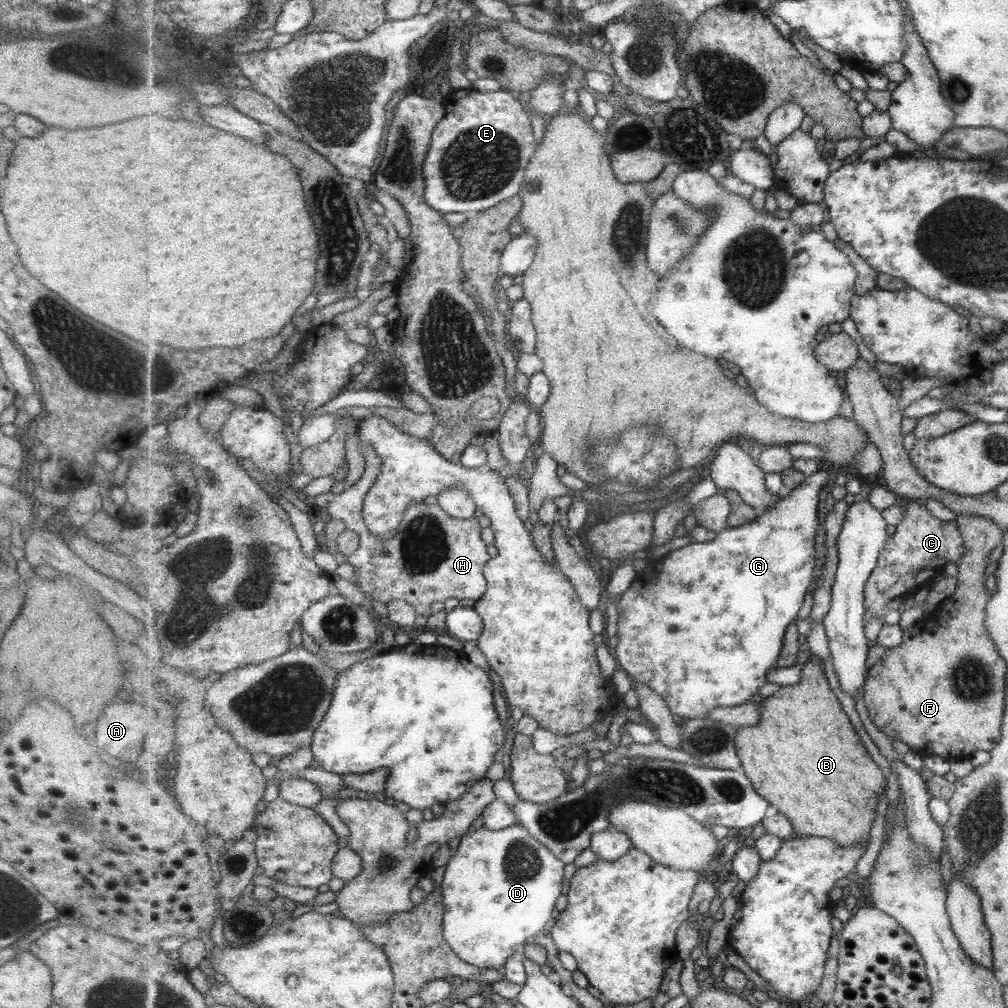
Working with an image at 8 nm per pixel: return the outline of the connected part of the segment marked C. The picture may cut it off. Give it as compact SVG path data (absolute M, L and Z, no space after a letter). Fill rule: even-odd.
M915 499L904 500L905 518L896 526L896 531L889 536L885 548L881 551L878 565L866 582L865 622L874 616L885 616L887 604L905 598L920 587L929 585L932 580L943 575L943 568L951 562L956 563L964 555L964 539L955 519L948 522L939 520L927 510L924 502Z

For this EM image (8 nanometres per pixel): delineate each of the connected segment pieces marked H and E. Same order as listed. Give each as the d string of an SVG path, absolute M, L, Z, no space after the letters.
M360 440L359 449L365 458L365 471L356 485L351 488L342 487L327 495L315 497L316 504L328 511L331 519L343 520L347 529L360 535L360 544L355 554L348 558L348 561L356 567L356 582L358 582L359 590L366 592L386 606L394 600L405 600L416 608L419 615L428 618L433 612L435 602L445 602L449 598L481 600L488 591L488 580L484 575L484 568L492 558L488 551L488 543L483 537L483 528L479 525L477 517L458 519L445 512L441 505L434 507L417 502L411 504L407 512L403 514L403 522L395 537L387 539L376 537L364 521L364 502L382 471L382 458L378 457L375 449L368 442Z
M451 88L442 103L446 115L436 126L424 164L428 204L441 214L469 216L520 195L527 164L538 144L529 112L517 96L503 88L489 92Z

